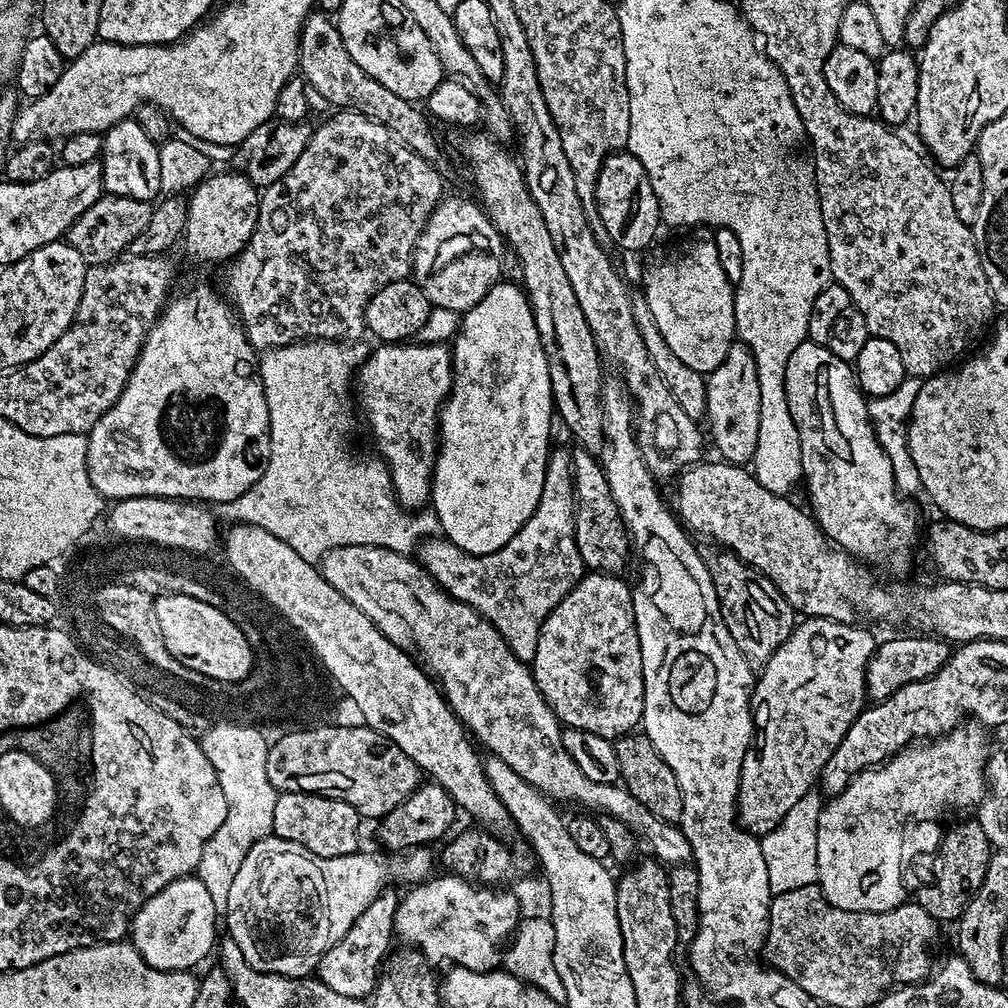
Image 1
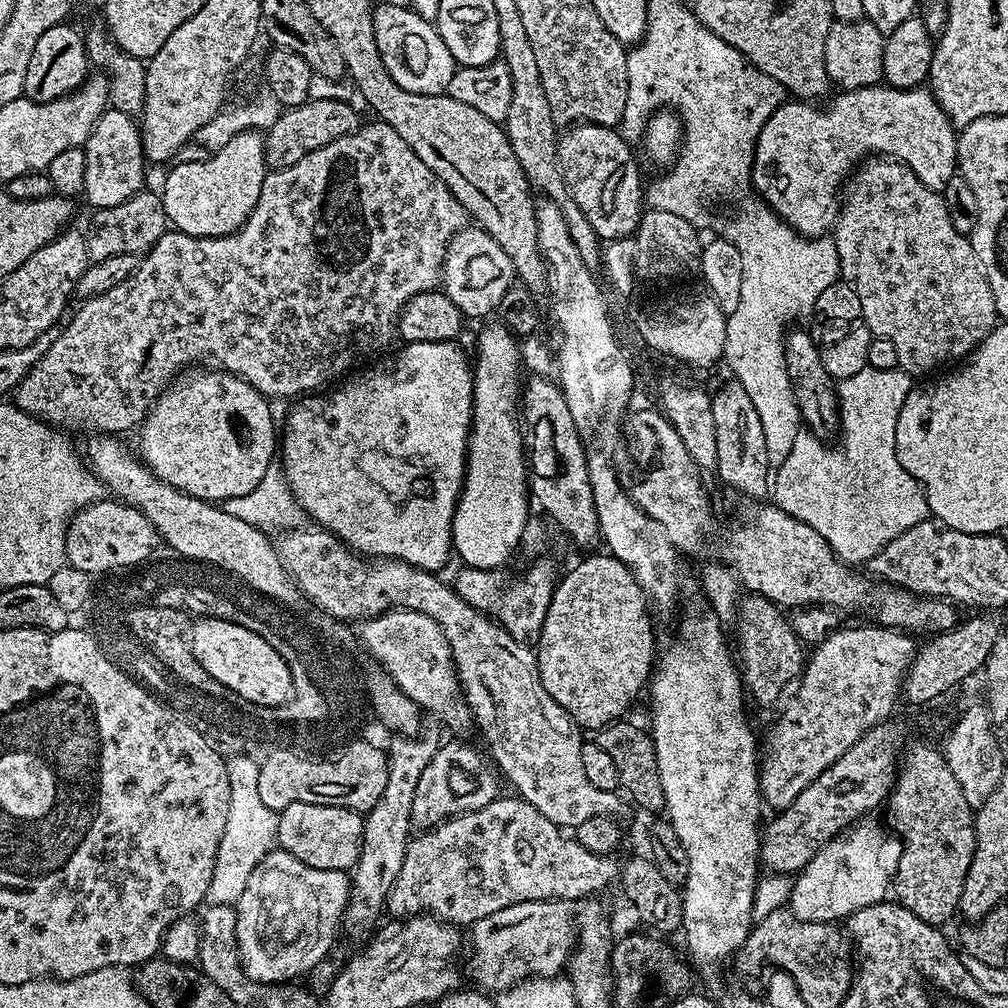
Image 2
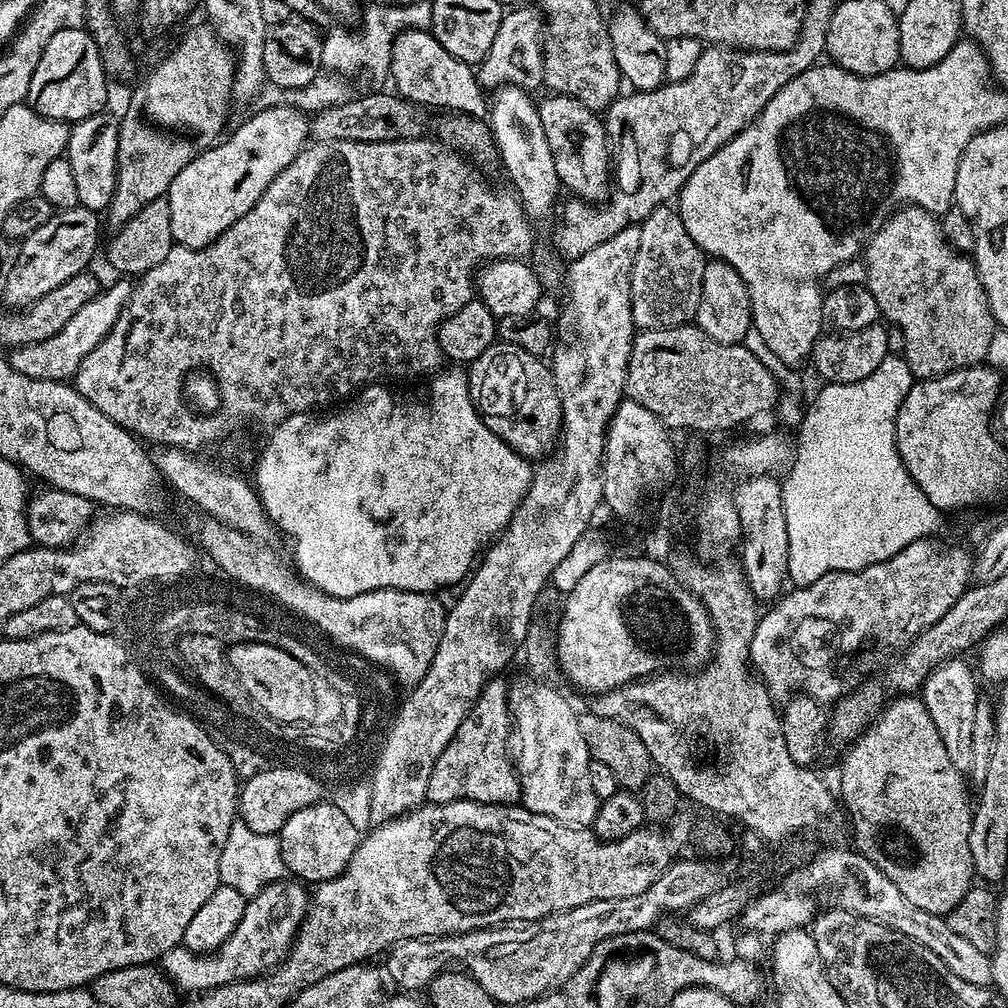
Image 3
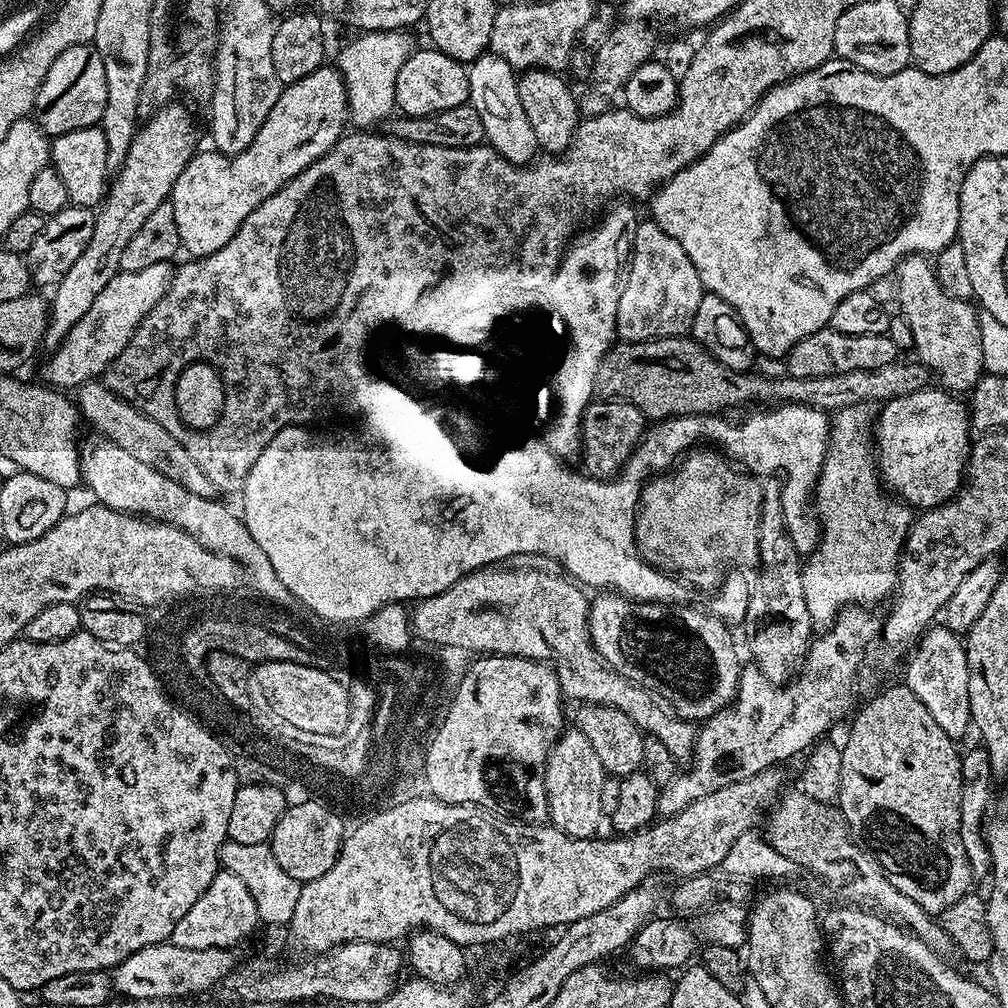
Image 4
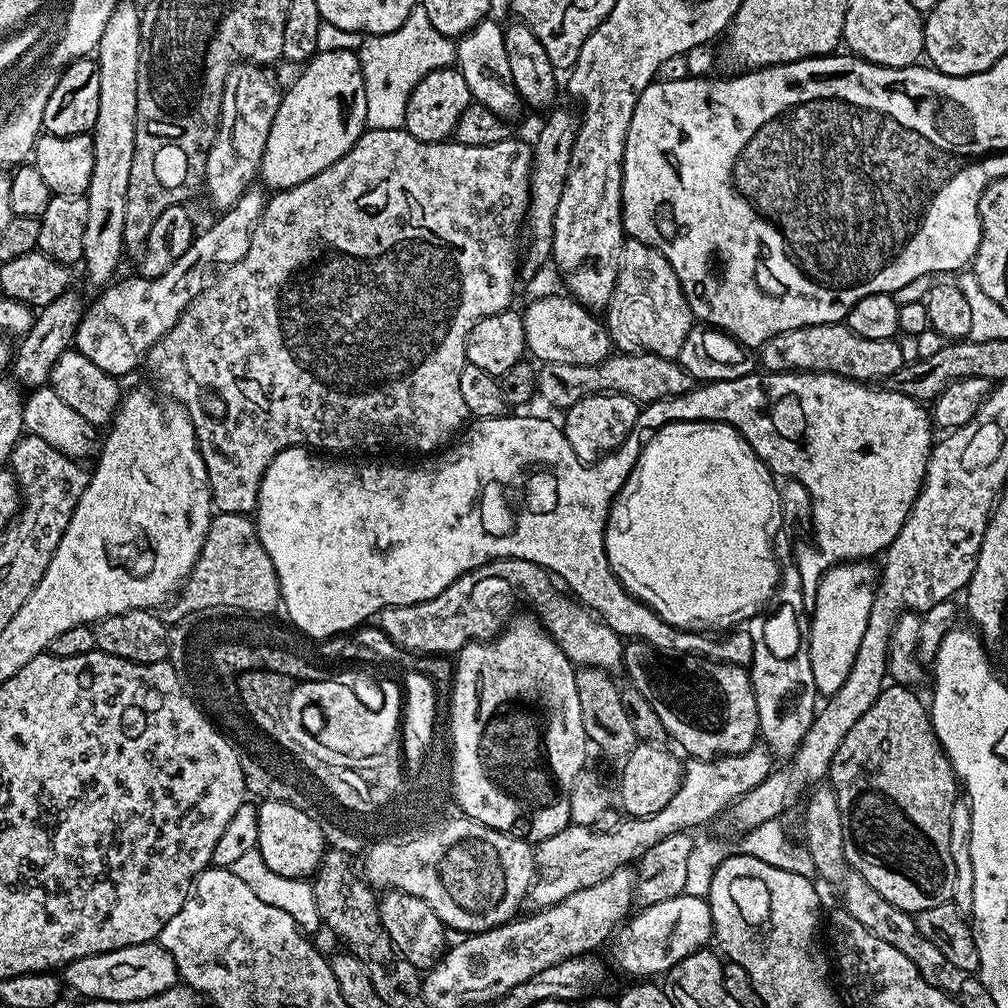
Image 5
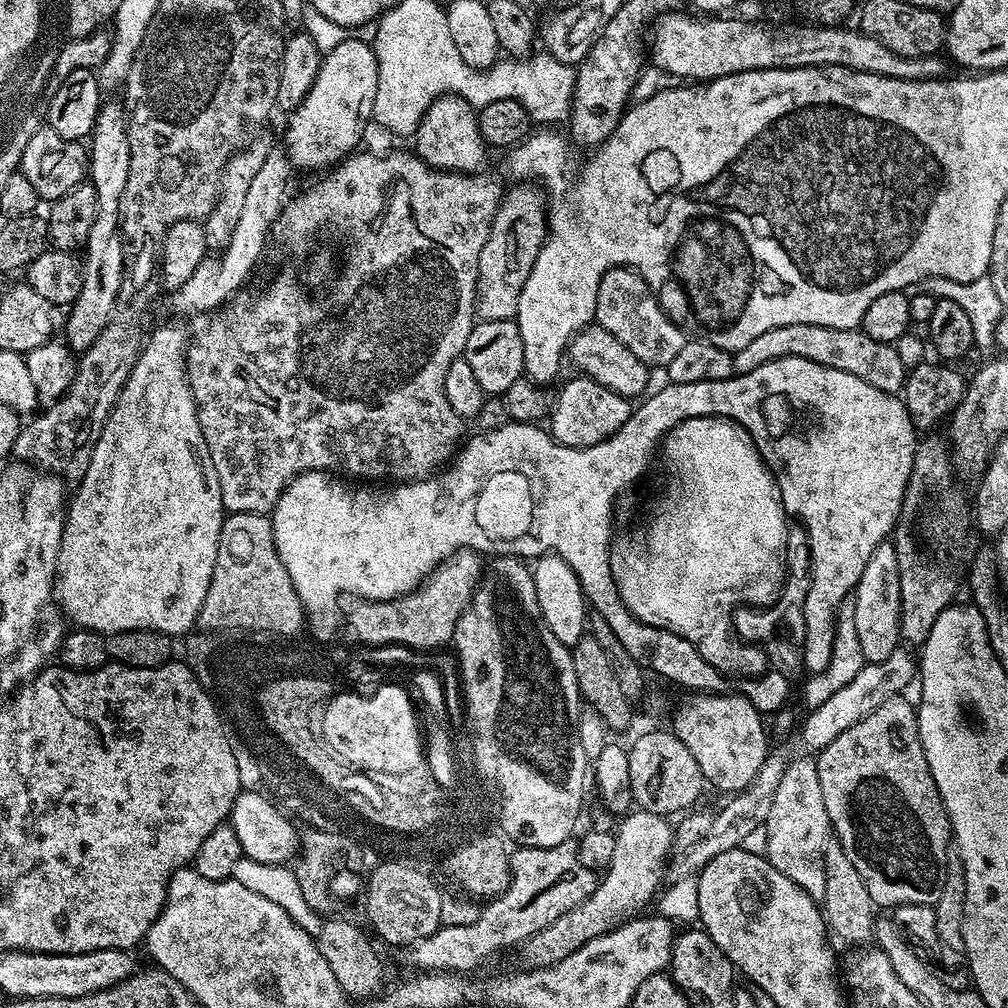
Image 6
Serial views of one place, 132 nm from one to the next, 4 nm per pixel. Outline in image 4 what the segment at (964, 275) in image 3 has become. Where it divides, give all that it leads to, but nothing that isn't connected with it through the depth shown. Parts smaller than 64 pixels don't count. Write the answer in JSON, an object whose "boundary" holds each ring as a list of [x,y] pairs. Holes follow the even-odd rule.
{"boundary":[[[924,254],[905,256],[896,265],[894,283],[899,315],[904,316],[906,322],[910,322],[910,330],[914,330],[915,359],[927,366],[947,391],[970,393],[984,372],[977,305],[946,294],[936,277],[933,261]]]}

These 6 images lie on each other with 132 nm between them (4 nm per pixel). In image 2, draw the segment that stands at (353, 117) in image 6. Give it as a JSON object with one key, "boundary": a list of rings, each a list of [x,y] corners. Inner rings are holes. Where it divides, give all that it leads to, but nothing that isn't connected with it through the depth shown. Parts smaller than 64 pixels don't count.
{"boundary":[[[256,130],[243,132],[205,156],[205,160],[188,160],[169,170],[162,191],[164,213],[175,231],[191,236],[229,236],[256,208],[266,175],[264,136]]]}

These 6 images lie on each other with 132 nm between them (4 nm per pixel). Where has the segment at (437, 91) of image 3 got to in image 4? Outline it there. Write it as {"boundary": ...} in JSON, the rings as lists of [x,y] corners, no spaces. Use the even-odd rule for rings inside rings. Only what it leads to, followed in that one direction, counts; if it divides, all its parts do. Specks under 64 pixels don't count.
{"boundary":[[[426,46],[421,52],[413,50],[410,58],[402,62],[396,83],[396,106],[403,115],[429,116],[466,103],[469,103],[468,69],[461,61],[451,60],[445,52]]]}

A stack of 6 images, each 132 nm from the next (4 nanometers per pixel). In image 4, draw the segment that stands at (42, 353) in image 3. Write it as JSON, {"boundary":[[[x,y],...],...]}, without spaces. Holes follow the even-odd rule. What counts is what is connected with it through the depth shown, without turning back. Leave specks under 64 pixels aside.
{"boundary":[[[154,262],[154,266],[146,266],[146,270],[116,273],[116,277],[98,294],[94,306],[82,314],[82,318],[66,334],[64,341],[51,353],[52,356],[44,364],[43,379],[57,390],[79,389],[88,381],[103,377],[104,371],[126,350],[130,338],[138,330],[138,326],[167,290],[172,281],[173,265],[169,262]]]}

